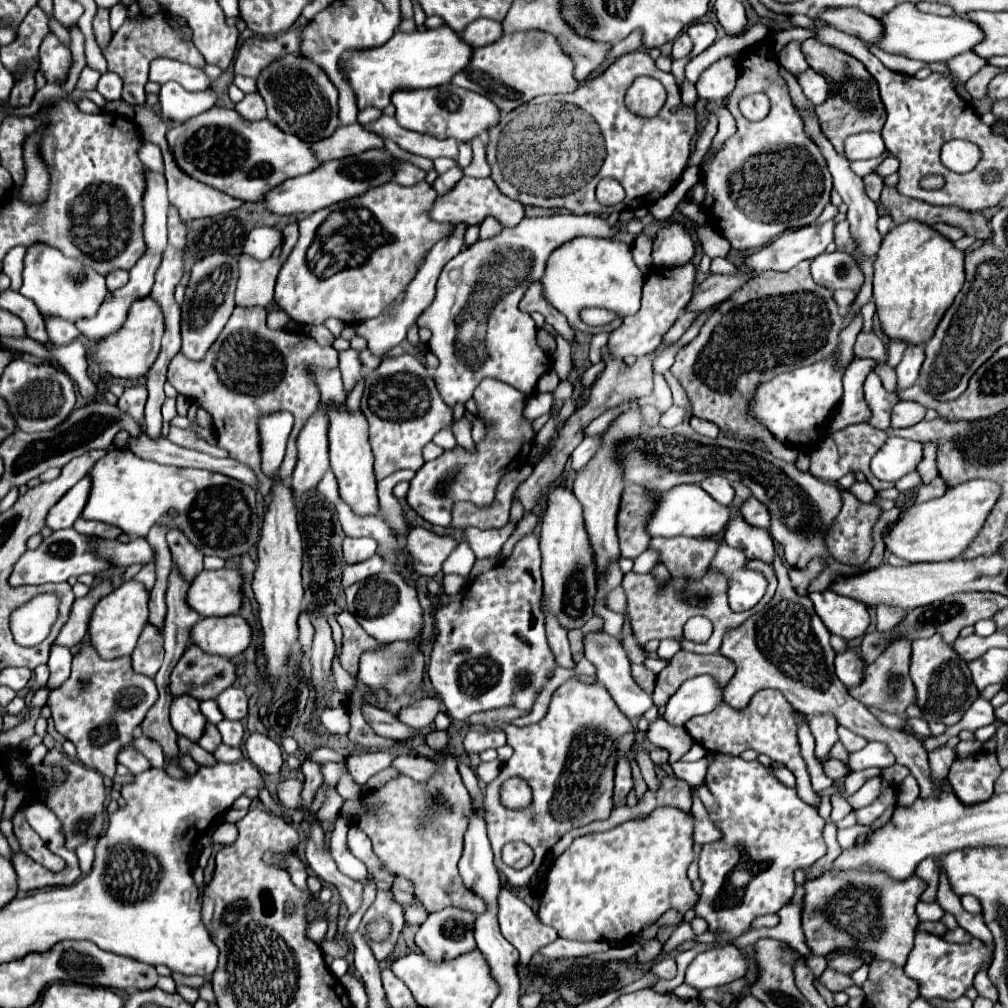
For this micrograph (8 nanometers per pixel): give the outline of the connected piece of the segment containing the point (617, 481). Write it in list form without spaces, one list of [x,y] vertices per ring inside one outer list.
[[[629,410],[629,412],[621,414],[611,424],[611,428],[605,432],[601,450],[595,454],[595,458],[589,462],[589,466],[585,470],[577,472],[577,478],[575,478],[573,494],[577,496],[577,500],[583,506],[583,518],[585,518],[585,528],[587,528],[587,536],[591,542],[591,550],[593,550],[593,562],[595,562],[597,576],[603,576],[607,572],[609,564],[619,562],[619,558],[621,558],[615,522],[617,522],[617,510],[619,510],[619,500],[621,500],[625,482],[623,482],[623,478],[619,478],[619,466],[615,466],[615,442],[619,442],[619,438],[629,438],[631,434],[639,434],[639,430],[643,430],[643,428],[645,426],[643,426],[637,410]]]

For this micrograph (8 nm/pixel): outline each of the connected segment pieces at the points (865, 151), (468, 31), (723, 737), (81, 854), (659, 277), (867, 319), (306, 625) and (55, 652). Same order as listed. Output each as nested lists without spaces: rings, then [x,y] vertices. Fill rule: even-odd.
[[[871,132],[853,134],[845,140],[843,146],[845,146],[845,156],[847,158],[859,158],[859,160],[875,158],[885,150],[881,134],[871,134]]]
[[[479,18],[479,20],[471,22],[461,32],[461,40],[467,42],[469,46],[473,46],[473,48],[487,46],[487,44],[495,42],[497,38],[501,38],[501,24],[499,22],[491,22],[489,18]]]
[[[759,690],[751,702],[737,710],[725,702],[721,702],[715,710],[703,716],[691,718],[685,730],[691,738],[701,744],[711,754],[731,754],[739,756],[743,750],[755,750],[759,754],[769,756],[773,762],[787,766],[797,778],[797,794],[804,802],[813,802],[819,806],[821,799],[817,796],[809,780],[807,764],[801,756],[799,740],[797,740],[797,726],[795,726],[795,710],[785,702],[785,698],[777,690]]]
[[[89,838],[85,844],[81,844],[79,848],[77,848],[77,858],[79,858],[79,866],[81,866],[81,872],[83,874],[87,874],[89,870],[91,870],[91,866],[93,866],[93,858],[95,858],[95,844],[97,844],[97,838]]]
[[[693,264],[671,268],[671,270],[653,268],[647,274],[647,280],[643,284],[643,298],[641,298],[639,312],[633,314],[631,318],[625,318],[623,324],[609,334],[607,348],[609,348],[611,356],[617,358],[617,360],[623,360],[627,356],[637,356],[639,358],[639,356],[645,356],[645,354],[653,352],[659,346],[661,336],[665,334],[665,330],[671,328],[671,324],[677,320],[679,312],[691,300],[693,286],[695,286],[695,266]]]
[[[867,303],[865,304],[861,310],[860,313],[863,317],[863,327],[862,330],[865,331],[871,331],[872,325],[873,325],[873,316],[876,313],[876,307],[873,303]]]
[[[303,608],[301,616],[299,616],[299,644],[309,652],[309,646],[311,646],[311,622],[309,622],[309,616]]]
[[[51,646],[51,656],[49,656],[49,680],[47,680],[47,688],[49,692],[51,690],[57,690],[67,678],[69,678],[69,670],[71,670],[71,650],[67,648],[59,648],[59,646]]]

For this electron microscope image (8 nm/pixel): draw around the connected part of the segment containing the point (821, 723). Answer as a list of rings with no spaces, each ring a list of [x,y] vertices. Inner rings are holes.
[[[833,714],[809,716],[809,726],[811,726],[811,732],[815,736],[815,754],[817,754],[817,758],[827,760],[831,746],[839,740],[839,736],[837,736],[837,728],[839,728],[837,718]]]

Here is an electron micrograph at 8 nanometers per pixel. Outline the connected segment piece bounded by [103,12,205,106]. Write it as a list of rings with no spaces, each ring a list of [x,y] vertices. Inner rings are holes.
[[[143,12],[137,18],[127,16],[127,20],[123,22],[123,26],[113,34],[107,50],[103,50],[103,56],[105,56],[107,64],[109,64],[109,70],[115,72],[115,74],[119,74],[123,78],[123,96],[121,98],[125,102],[133,104],[133,106],[145,104],[145,98],[147,98],[145,84],[147,84],[149,64],[155,58],[173,58],[173,60],[191,64],[195,68],[203,68],[205,66],[205,60],[199,54],[199,50],[195,48],[195,44],[191,40],[185,40],[183,34],[179,34],[179,30],[171,28],[165,22],[163,14],[147,16]],[[125,94],[127,94],[127,98],[125,98]]]

